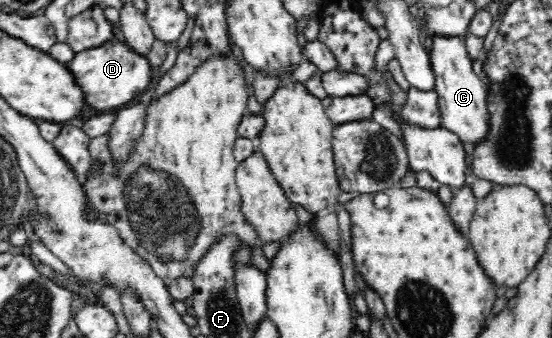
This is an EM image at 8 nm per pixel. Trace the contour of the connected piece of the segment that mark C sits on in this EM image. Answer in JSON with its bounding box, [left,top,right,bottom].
[430,33,488,143]

